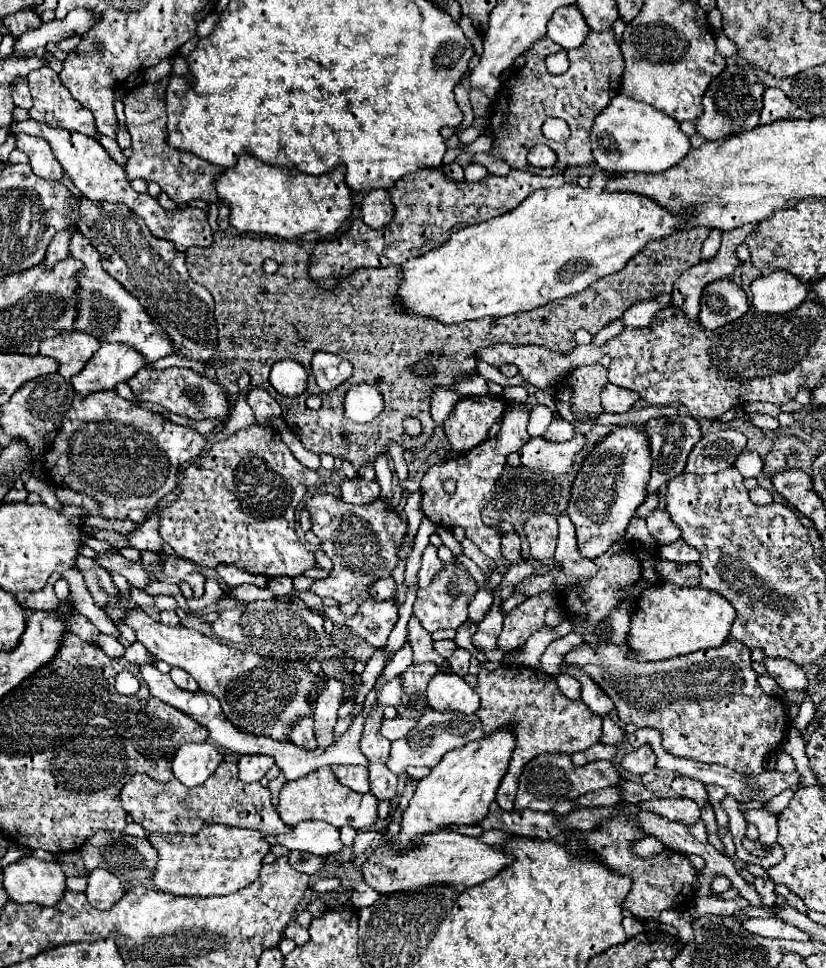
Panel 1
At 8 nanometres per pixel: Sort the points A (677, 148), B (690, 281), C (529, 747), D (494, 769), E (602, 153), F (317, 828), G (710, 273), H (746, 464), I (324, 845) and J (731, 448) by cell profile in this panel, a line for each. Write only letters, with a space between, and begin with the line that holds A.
A E
B G
C
D
F I
H
J

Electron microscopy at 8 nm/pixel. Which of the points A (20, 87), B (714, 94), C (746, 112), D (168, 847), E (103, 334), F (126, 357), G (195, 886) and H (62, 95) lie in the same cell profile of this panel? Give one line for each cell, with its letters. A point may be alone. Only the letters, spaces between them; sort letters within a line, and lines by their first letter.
A
B C
D G
E
F
H

